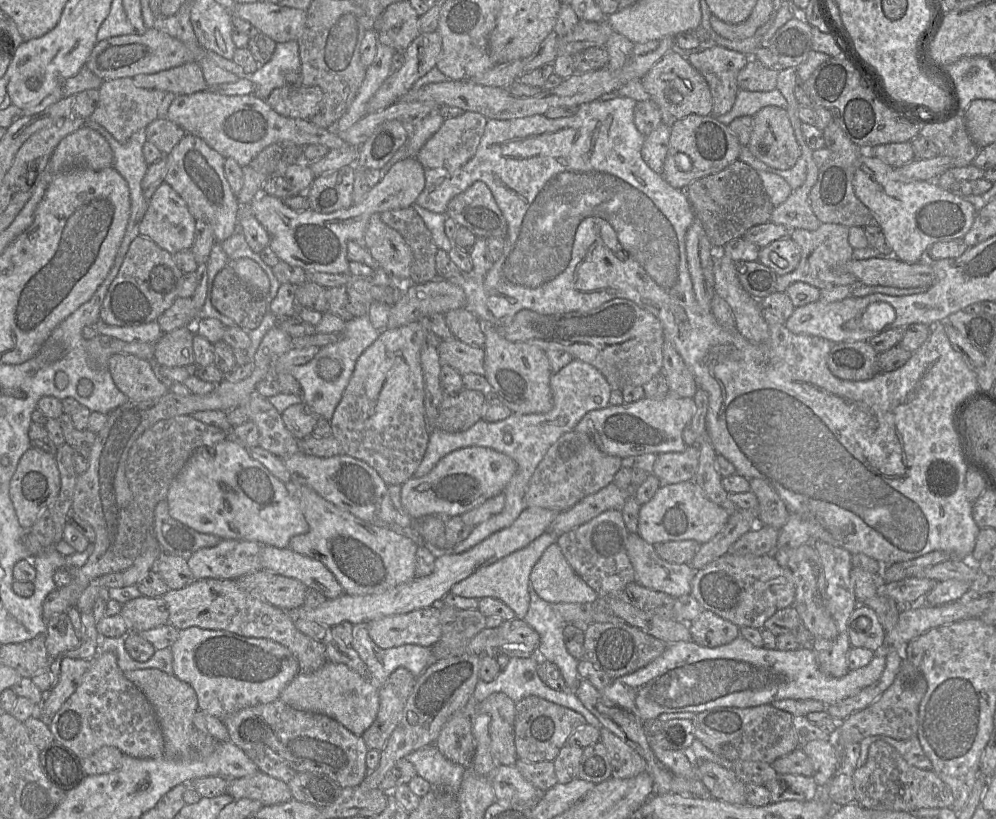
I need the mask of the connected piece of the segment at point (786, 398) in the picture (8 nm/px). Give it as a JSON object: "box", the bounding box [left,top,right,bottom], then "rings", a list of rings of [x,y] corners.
{"box":[415,97,980,566],"rings":[[[616,97],[611,100],[594,100],[582,104],[570,117],[548,118],[533,115],[510,120],[488,119],[484,134],[475,155],[461,168],[449,172],[444,168],[426,168],[425,187],[417,197],[415,204],[435,213],[446,214],[449,201],[463,193],[474,182],[484,182],[504,215],[508,232],[502,255],[493,263],[484,276],[460,273],[447,280],[461,287],[466,295],[465,308],[476,315],[482,323],[496,328],[509,325],[514,316],[527,309],[542,315],[563,314],[573,311],[590,311],[602,304],[624,298],[633,301],[641,308],[659,319],[664,330],[664,339],[669,340],[692,372],[697,388],[708,393],[709,405],[706,417],[706,430],[715,452],[729,460],[736,469],[736,474],[748,480],[760,478],[775,489],[786,504],[790,513],[800,515],[806,522],[812,541],[823,541],[842,547],[851,554],[863,553],[883,566],[904,562],[936,550],[949,551],[952,559],[969,560],[974,550],[980,528],[972,516],[973,504],[966,497],[966,472],[962,462],[958,441],[952,427],[951,416],[956,404],[978,388],[975,371],[970,368],[961,355],[952,347],[944,323],[932,327],[929,338],[912,353],[902,367],[891,372],[879,372],[865,381],[843,380],[834,376],[828,367],[828,355],[834,346],[830,340],[818,336],[794,334],[785,324],[763,311],[768,324],[770,336],[759,344],[748,341],[737,330],[727,330],[716,320],[711,311],[703,309],[696,300],[688,269],[685,237],[688,228],[695,219],[695,214],[687,199],[685,190],[679,190],[654,172],[643,160],[641,148],[645,140],[634,123],[634,107],[637,101],[629,97]]]}

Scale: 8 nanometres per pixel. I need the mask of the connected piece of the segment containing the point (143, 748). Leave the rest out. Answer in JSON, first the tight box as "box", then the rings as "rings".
{"box":[49,652,164,759],"rings":[[[99,652],[75,692],[49,721],[54,740],[70,749],[78,758],[89,757],[104,746],[118,748],[123,754],[141,759],[164,756],[164,738],[155,712],[143,692],[129,681],[119,668],[114,652]]]}

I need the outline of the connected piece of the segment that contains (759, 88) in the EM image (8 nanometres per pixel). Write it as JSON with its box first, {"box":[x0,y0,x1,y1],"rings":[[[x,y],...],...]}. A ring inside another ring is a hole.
{"box":[738,59,778,92],"rings":[[[749,59],[745,67],[738,73],[739,90],[752,92],[770,92],[776,89],[778,70],[767,68],[756,59]]]}

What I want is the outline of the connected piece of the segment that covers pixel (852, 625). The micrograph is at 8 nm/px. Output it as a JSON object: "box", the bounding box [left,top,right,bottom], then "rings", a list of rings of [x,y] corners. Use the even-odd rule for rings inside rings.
{"box":[848,605,886,653],"rings":[[[857,605],[851,613],[848,634],[851,647],[867,648],[875,653],[879,647],[885,646],[886,631],[876,612],[866,605]]]}

